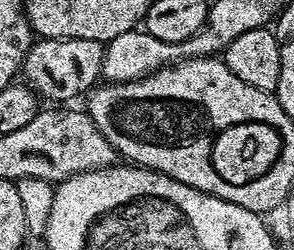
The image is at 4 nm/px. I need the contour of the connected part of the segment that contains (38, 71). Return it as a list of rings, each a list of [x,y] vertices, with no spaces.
[[[89,38],[76,40],[36,39],[23,59],[21,76],[44,101],[71,102],[74,96],[82,97],[100,83],[103,70],[104,45]]]

